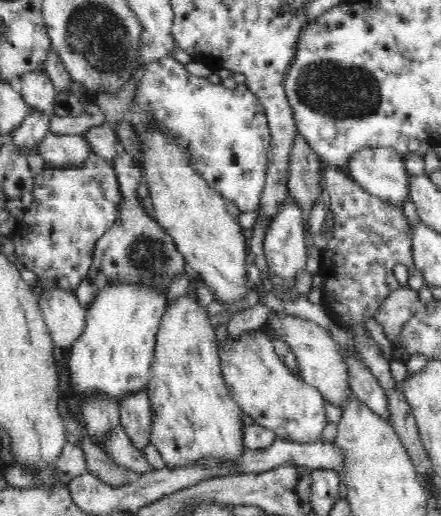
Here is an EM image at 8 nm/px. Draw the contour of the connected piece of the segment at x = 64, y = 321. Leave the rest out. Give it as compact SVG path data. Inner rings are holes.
M54 287L39 294L38 303L53 344L70 347L86 328L86 308L75 293Z

